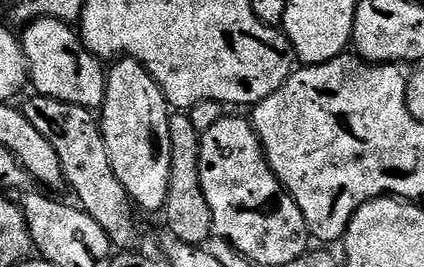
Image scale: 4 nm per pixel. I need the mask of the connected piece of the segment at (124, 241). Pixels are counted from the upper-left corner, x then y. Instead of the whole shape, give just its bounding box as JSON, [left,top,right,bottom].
[23,95,138,250]

